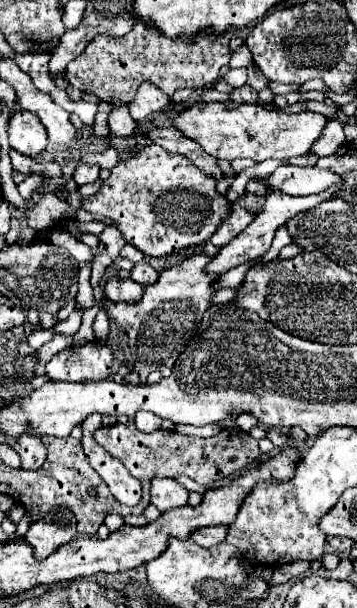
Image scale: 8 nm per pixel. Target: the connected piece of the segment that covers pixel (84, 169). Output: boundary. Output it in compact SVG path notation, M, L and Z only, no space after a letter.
M79 165L73 173L73 179L79 187L85 185L85 183L97 181L97 177L99 177L99 167L97 165Z

